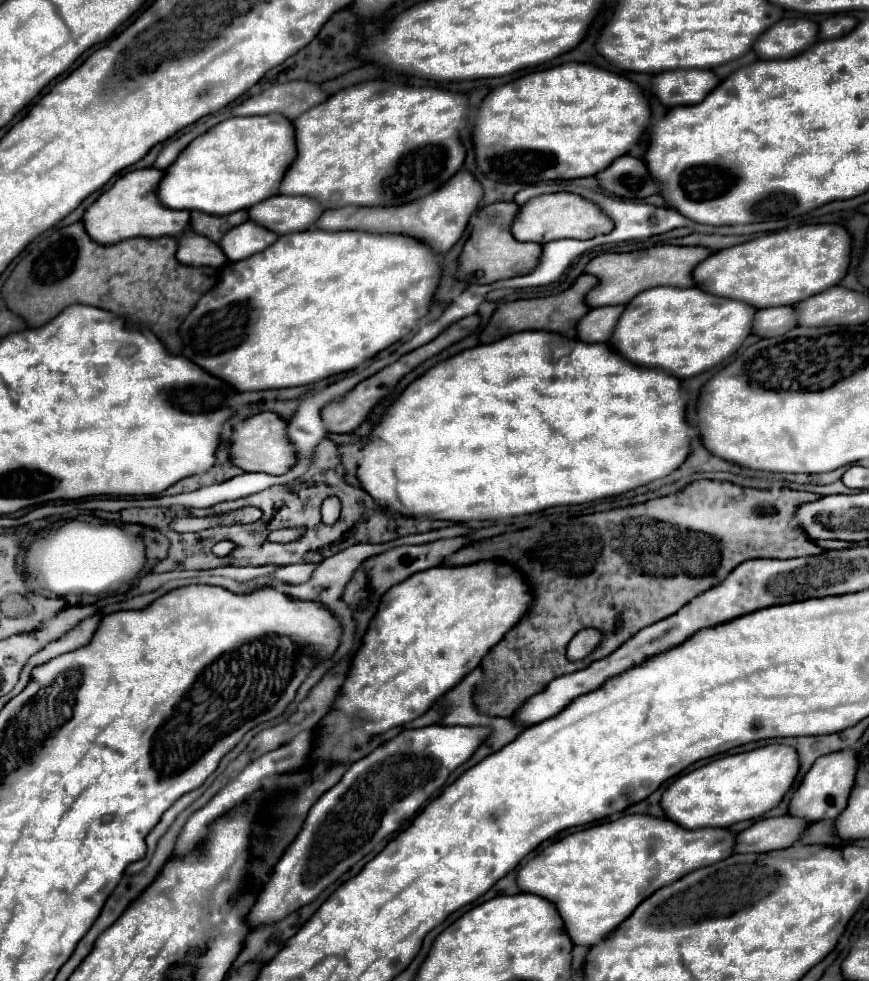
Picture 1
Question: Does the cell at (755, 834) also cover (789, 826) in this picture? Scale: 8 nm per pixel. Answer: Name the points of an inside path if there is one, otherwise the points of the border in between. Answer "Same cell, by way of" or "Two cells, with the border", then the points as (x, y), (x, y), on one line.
Same cell, by way of (772, 823)

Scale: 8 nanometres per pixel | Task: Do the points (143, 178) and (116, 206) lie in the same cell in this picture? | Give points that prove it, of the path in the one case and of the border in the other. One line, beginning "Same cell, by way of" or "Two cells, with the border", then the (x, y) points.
Same cell, by way of (132, 187)

